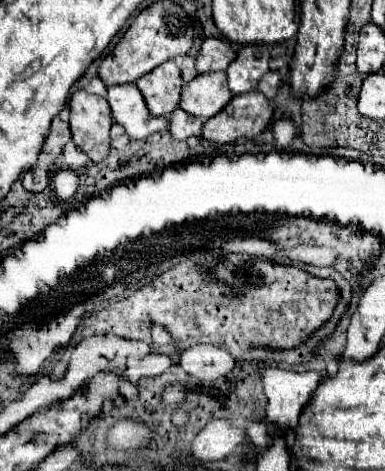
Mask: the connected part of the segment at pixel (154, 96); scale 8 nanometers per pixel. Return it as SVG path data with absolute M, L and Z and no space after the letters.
M174 60L164 62L158 70L146 74L146 78L138 78L136 86L140 88L152 116L166 116L180 104L182 76Z

